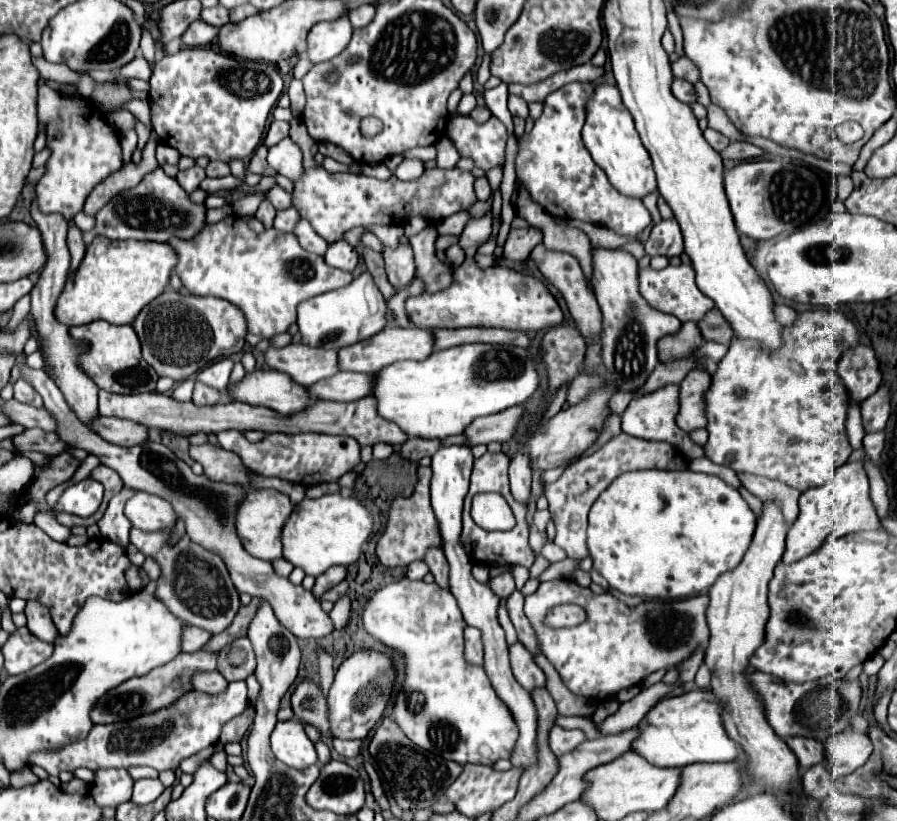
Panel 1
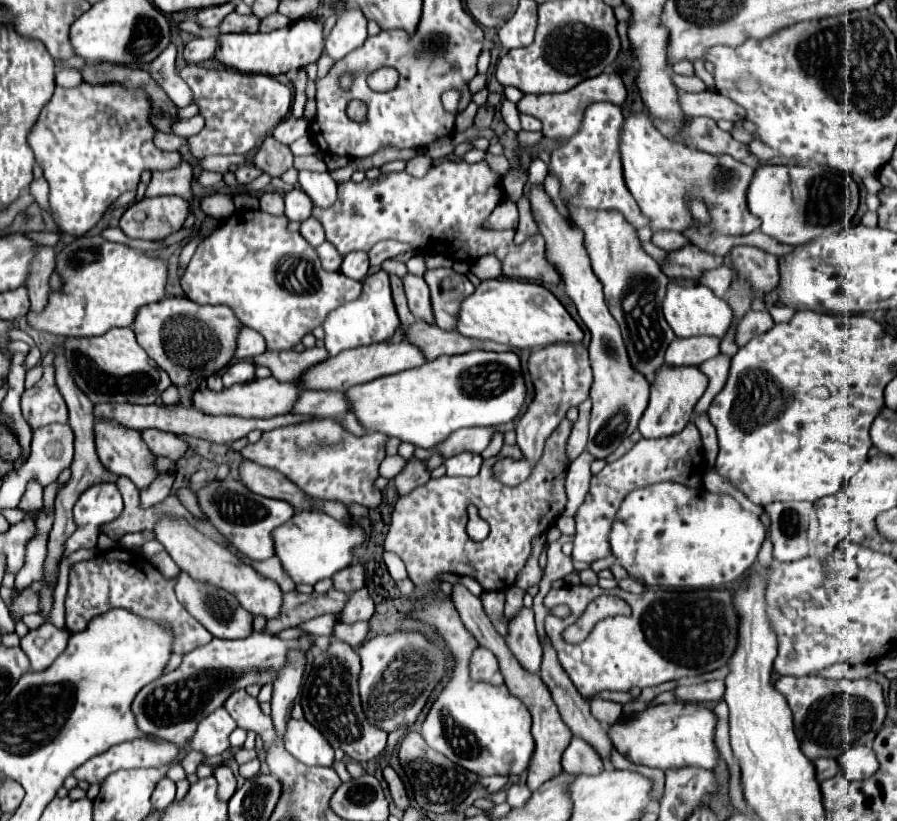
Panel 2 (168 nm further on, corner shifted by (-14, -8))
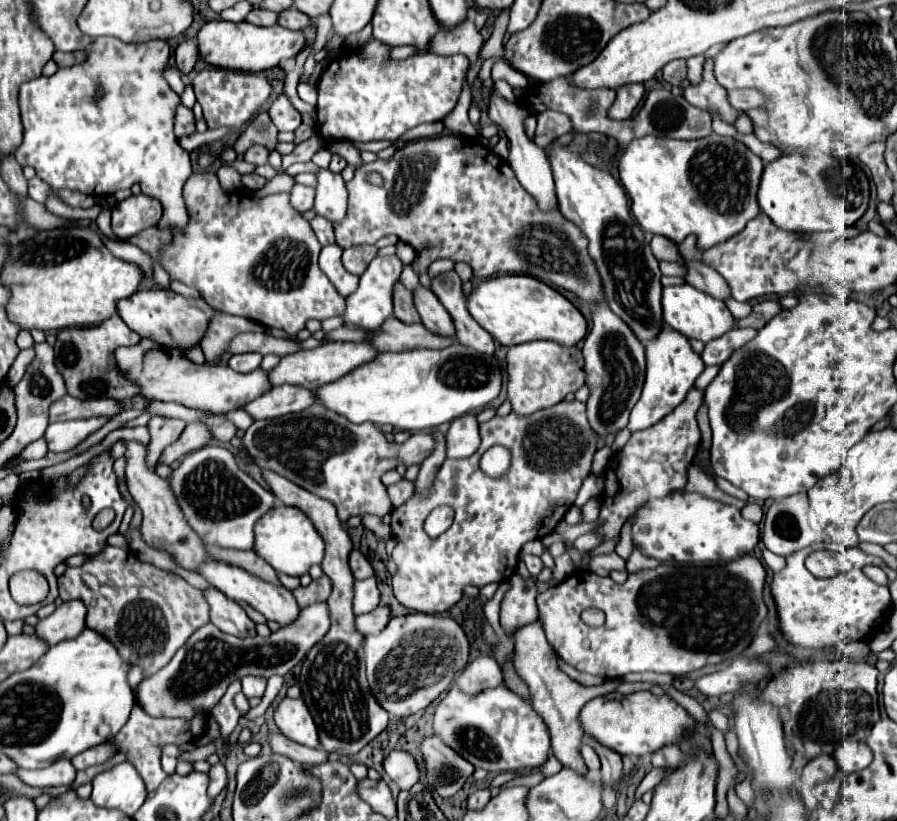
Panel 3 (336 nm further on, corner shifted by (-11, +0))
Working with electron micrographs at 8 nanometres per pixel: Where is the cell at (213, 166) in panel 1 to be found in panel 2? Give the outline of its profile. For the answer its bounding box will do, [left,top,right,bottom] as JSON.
[235,165,261,185]

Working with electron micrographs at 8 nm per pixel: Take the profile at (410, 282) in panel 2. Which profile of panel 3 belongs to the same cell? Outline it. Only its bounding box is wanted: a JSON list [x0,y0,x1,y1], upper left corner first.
[414,287,456,337]

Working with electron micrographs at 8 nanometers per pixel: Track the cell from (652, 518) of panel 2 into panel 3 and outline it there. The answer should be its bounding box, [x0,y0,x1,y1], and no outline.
[634,493,760,563]

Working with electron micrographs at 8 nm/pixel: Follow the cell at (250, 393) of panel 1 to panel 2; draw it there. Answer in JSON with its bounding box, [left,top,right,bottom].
[193,377,299,417]

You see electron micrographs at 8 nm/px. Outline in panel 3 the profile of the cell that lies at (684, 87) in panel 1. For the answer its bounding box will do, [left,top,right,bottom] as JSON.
[728,89,766,111]

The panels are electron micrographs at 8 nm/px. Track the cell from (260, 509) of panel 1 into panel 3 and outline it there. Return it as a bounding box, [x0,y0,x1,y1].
[166,445,274,549]

